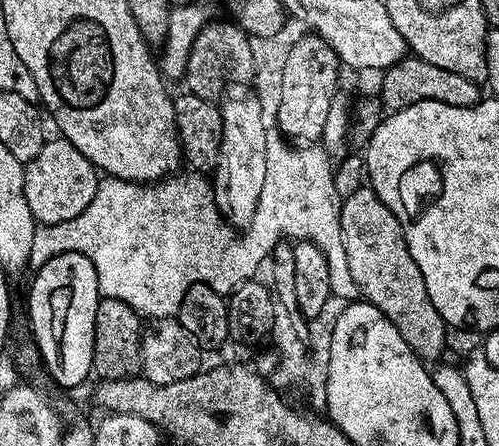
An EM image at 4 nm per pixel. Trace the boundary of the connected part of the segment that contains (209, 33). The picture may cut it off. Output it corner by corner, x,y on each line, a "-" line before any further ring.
233,20
209,21
203,30
196,35
191,53
184,59
185,75
183,82
186,91
197,98
218,101
225,89
231,84
248,83
253,76
254,64
249,34

